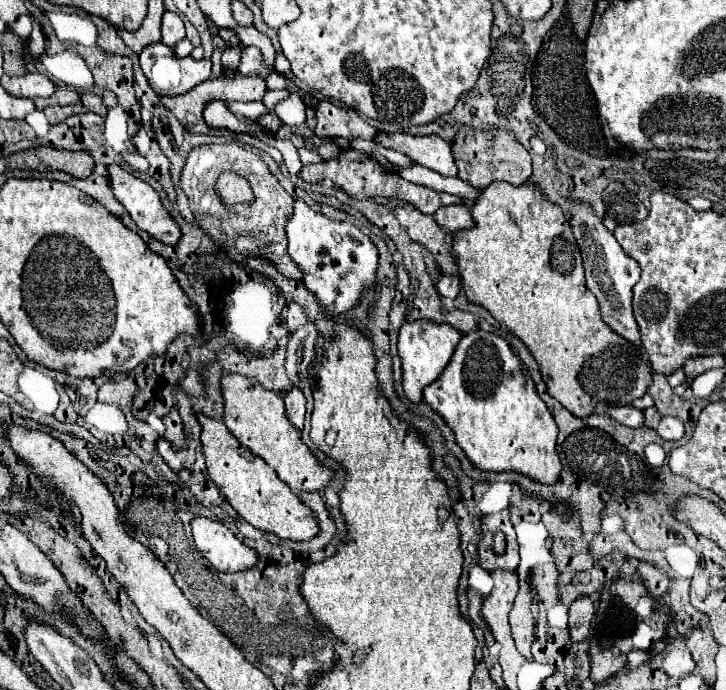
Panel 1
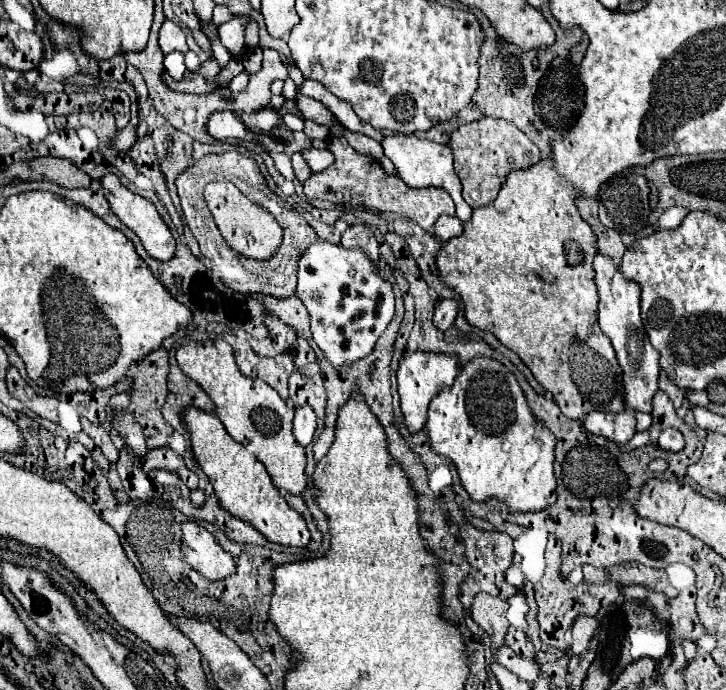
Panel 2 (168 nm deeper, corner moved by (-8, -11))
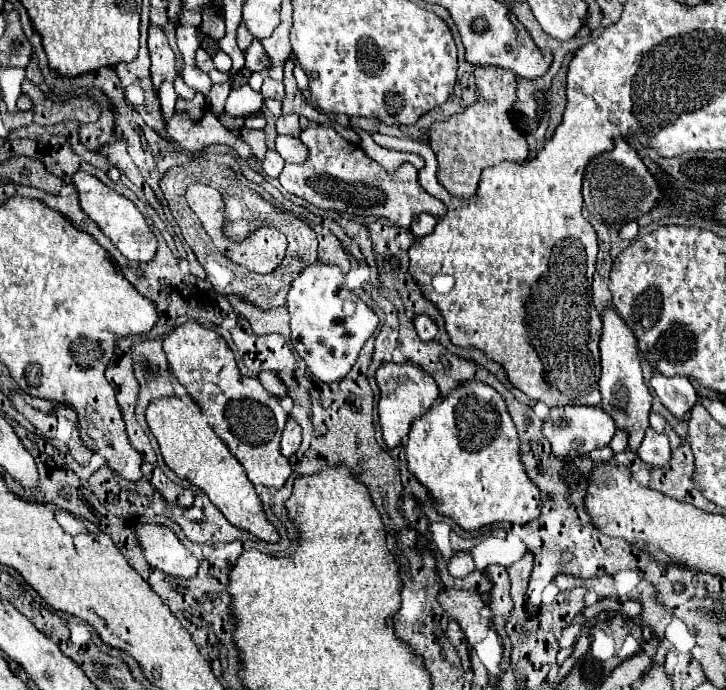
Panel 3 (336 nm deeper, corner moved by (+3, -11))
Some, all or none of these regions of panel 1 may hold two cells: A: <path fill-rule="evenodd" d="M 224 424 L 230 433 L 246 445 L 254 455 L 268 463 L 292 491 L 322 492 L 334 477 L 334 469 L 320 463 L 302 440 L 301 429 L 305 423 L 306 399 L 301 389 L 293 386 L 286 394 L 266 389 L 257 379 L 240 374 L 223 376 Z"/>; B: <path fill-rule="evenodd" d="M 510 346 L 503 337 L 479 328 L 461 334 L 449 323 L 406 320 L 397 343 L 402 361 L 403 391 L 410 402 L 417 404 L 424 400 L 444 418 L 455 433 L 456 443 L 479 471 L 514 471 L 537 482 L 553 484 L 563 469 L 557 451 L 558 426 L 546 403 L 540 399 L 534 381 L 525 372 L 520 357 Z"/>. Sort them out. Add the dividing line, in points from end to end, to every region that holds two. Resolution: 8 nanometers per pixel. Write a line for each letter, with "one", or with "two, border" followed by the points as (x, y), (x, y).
A: two, border (282, 395), (285, 416), (300, 430)
B: two, border (461, 334), (450, 360), (439, 375), (422, 390), (423, 399)

